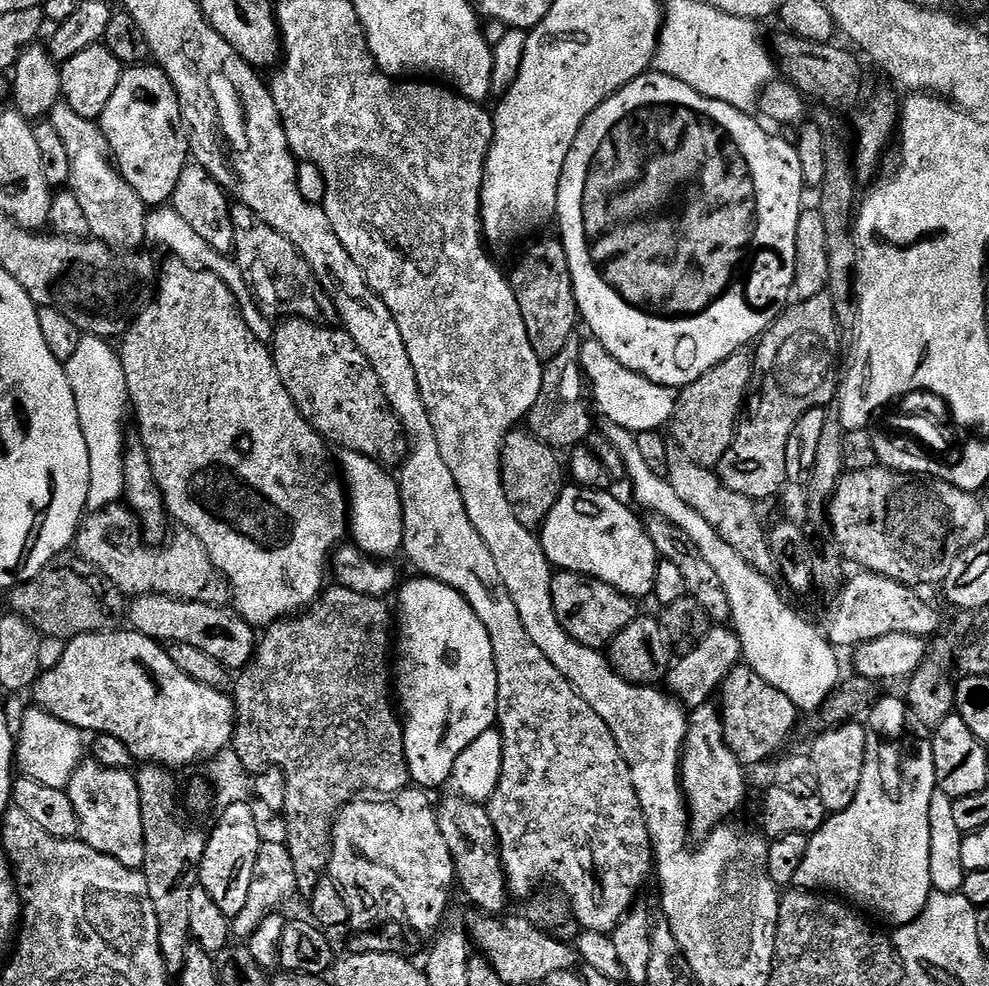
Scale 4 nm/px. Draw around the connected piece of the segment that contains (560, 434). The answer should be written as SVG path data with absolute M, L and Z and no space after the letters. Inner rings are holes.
M574 338L564 347L562 354L558 354L558 358L544 364L542 390L538 390L538 402L534 402L526 417L527 431L531 432L534 438L546 442L546 446L557 450L581 447L594 431L593 409L586 399L586 381L583 372L580 371L580 345L581 341Z

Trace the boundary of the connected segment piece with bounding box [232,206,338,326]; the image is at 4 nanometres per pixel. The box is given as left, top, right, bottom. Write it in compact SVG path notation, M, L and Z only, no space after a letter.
M233 207L232 220L236 224L239 267L246 273L247 283L264 313L270 318L299 318L325 326L335 325L338 320L336 304L304 255L282 234L257 220L248 208Z

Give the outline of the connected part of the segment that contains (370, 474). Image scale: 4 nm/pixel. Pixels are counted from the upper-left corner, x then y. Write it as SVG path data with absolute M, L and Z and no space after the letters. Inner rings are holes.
M351 450L339 453L338 468L350 505L350 536L360 551L373 558L392 558L404 547L404 515L400 486L387 476L385 465Z

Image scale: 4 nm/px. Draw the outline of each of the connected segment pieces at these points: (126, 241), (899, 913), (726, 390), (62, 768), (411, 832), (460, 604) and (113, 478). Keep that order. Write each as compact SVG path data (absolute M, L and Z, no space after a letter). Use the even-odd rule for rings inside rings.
M63 102L54 106L50 122L54 130L58 130L70 154L67 187L78 198L78 202L82 202L82 210L86 210L86 218L92 227L92 236L117 250L143 249L148 240L146 222L149 209L116 167L108 148L108 140L99 123L82 118L82 114L76 114Z
M884 696L876 705L874 704L870 708L872 713L869 714L868 720L866 719L866 727L868 729L866 762L862 770L862 782L854 794L854 802L850 802L850 806L846 806L844 812L829 815L823 826L817 832L812 833L806 850L806 858L802 858L802 866L798 866L798 874L794 884L800 890L823 890L825 893L835 894L837 897L851 902L857 909L863 910L865 913L873 912L878 919L885 920L886 923L892 924L891 926L903 926L914 923L924 913L924 908L928 905L928 900L934 891L932 879L930 878L930 802L932 801L932 795L938 790L936 786L936 771L934 770L934 754L931 747L924 746L924 748L919 748L918 745L911 744L904 737L904 727L910 724L910 713L907 703L901 697L899 700L896 696Z
M741 350L730 354L718 366L706 370L702 378L690 382L679 389L670 421L671 439L698 466L715 469L720 460L730 450L730 442L736 433L736 426L744 410L744 401L748 398L748 387L752 381L752 356Z
M32 706L23 713L28 717L28 724L19 721L18 747L14 753L20 768L27 779L34 782L42 782L42 786L54 786L67 789L68 783L74 774L85 763L84 740L86 734L73 724L62 722L54 718L49 712L45 712L39 706Z
M412 786L399 793L395 798L356 798L340 809L331 827L330 849L332 857L327 857L326 866L331 879L336 881L348 903L348 915L351 923L360 924L380 912L384 904L404 904L404 920L420 932L439 929L446 915L448 891L456 880L456 867L452 861L452 851L438 830L436 810L433 801L428 801L429 793Z
M420 574L415 578L417 580L408 580L405 584L403 581L398 588L400 669L394 672L394 692L404 719L404 749L411 783L424 790L433 790L451 781L458 754L462 754L478 734L493 731L497 723L498 670L490 646L490 634L486 634L486 626L482 626L466 598L462 598L458 590L431 580L429 576Z
M81 335L78 351L66 365L70 390L74 390L74 402L78 406L78 422L86 438L90 454L89 513L100 512L111 504L121 503L124 495L124 415L129 415L130 401L126 374L120 361L120 353L111 348L103 336Z

